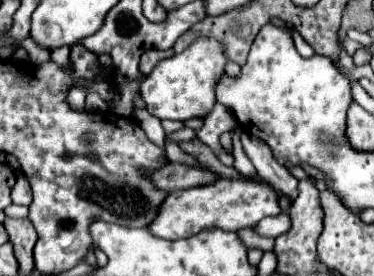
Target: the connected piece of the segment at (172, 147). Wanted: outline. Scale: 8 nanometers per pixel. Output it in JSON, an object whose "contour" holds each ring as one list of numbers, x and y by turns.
{"contour":[[164,141,164,147,166,147,166,153,168,153,168,159,170,161,188,161,188,163,192,163,194,161,194,157,190,157,190,155,186,155,182,149,180,149,180,145,178,145,178,141]]}

